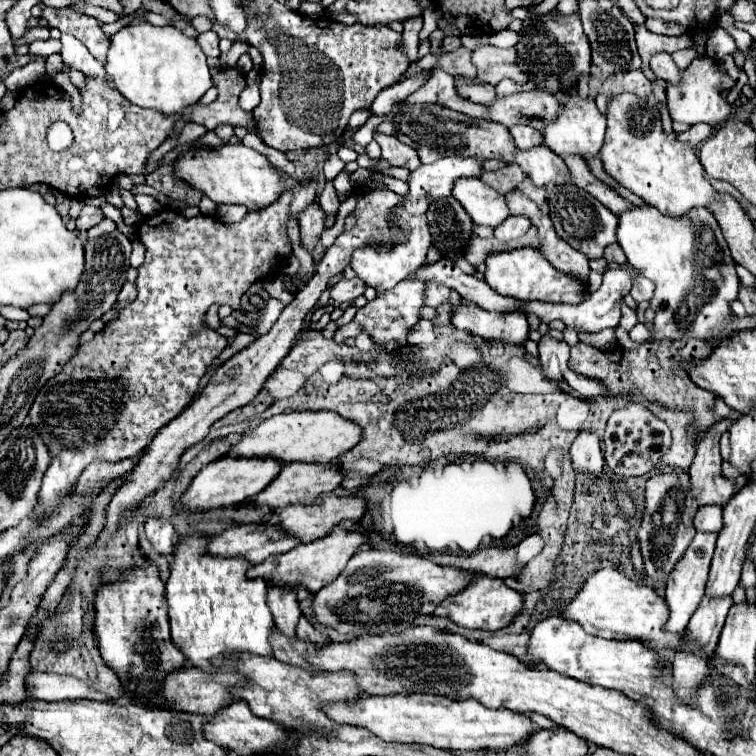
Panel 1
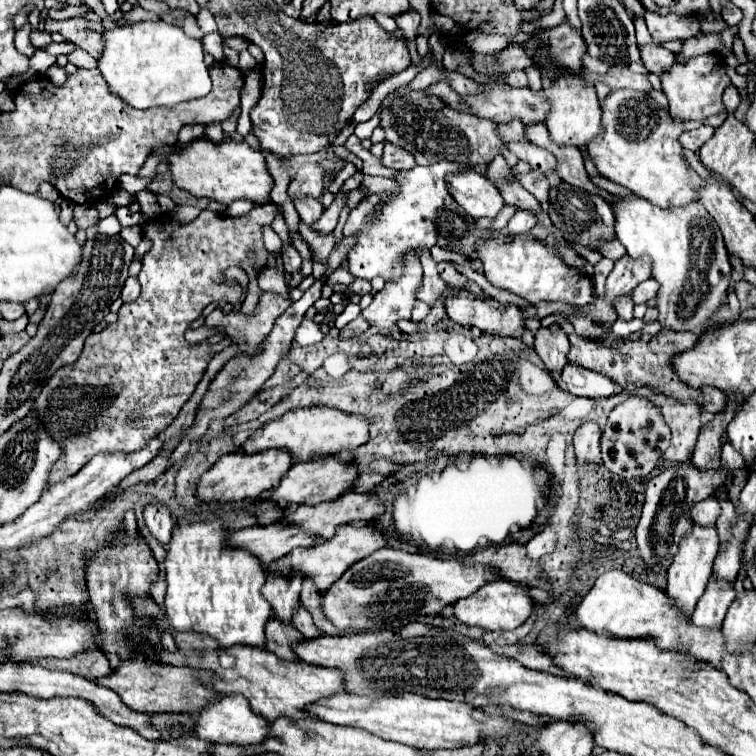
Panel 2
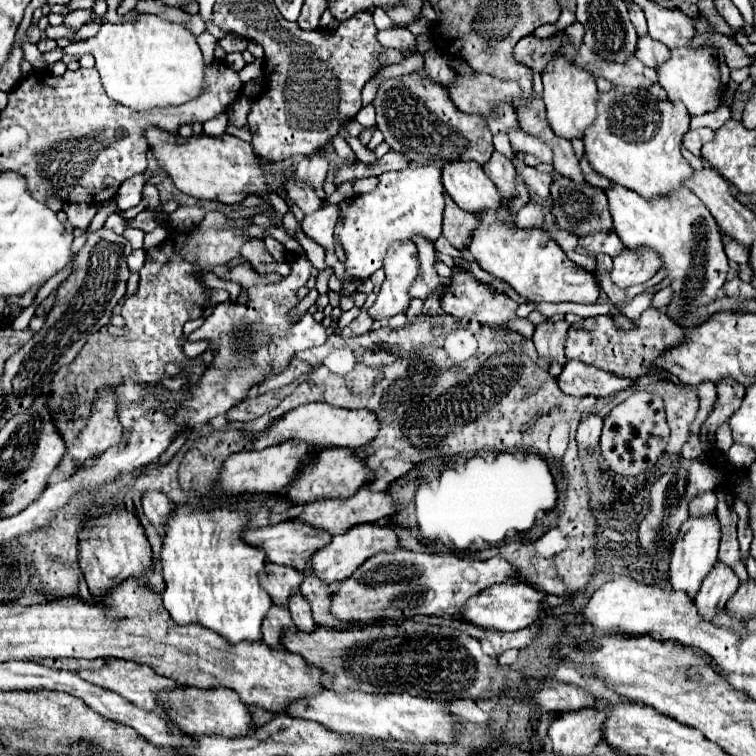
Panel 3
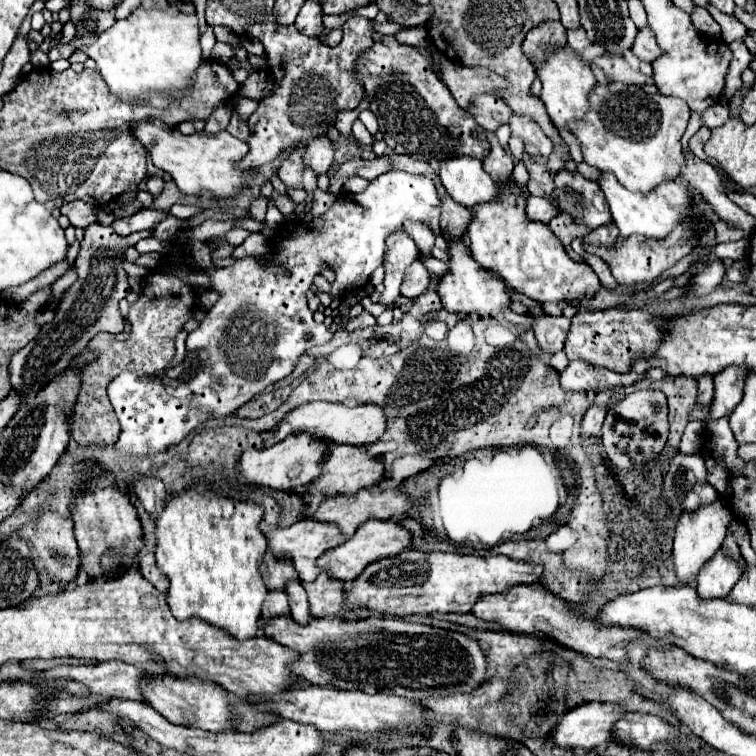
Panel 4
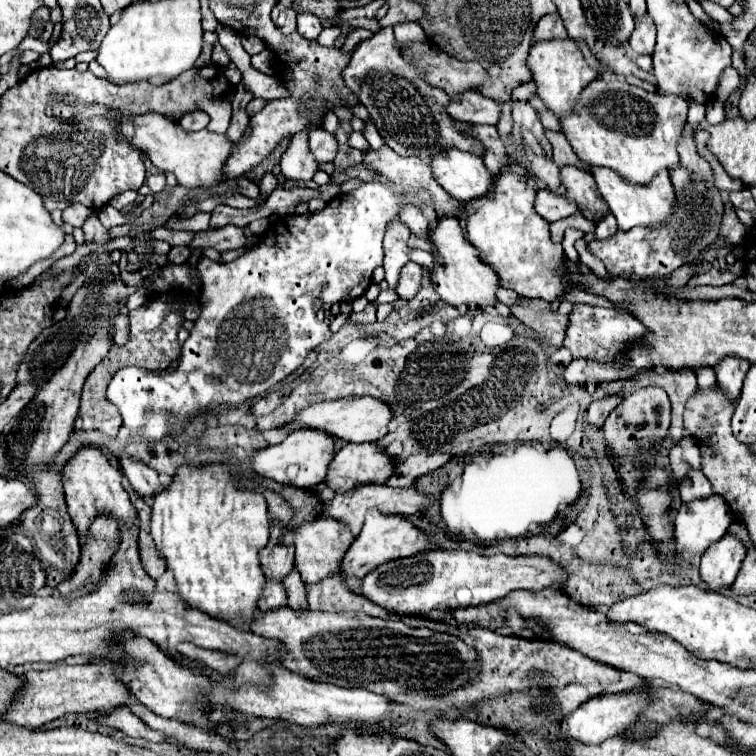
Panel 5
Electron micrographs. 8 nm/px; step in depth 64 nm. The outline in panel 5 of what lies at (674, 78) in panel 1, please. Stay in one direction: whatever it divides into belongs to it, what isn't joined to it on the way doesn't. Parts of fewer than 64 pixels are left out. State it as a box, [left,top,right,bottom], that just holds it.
[628,14,656,54]

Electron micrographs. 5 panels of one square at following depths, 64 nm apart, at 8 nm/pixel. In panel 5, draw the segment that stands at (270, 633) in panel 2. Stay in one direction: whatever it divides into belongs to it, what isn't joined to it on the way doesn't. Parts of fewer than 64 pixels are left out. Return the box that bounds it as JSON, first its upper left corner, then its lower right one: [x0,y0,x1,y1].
[258,580,286,612]

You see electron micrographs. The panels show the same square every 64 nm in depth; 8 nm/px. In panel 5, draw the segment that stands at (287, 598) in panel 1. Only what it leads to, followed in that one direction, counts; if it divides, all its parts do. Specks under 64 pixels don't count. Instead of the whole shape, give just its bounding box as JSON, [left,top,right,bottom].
[260,522,294,580]

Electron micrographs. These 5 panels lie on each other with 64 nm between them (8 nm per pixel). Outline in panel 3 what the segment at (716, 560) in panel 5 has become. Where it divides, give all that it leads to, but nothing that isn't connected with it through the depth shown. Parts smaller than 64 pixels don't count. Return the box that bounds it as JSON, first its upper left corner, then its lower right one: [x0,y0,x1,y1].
[696,562,740,620]

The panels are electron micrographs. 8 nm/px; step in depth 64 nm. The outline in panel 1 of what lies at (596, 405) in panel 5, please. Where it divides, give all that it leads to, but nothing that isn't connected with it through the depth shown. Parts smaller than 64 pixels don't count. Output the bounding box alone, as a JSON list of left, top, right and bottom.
[570,432,604,476]

